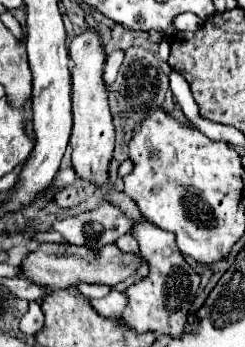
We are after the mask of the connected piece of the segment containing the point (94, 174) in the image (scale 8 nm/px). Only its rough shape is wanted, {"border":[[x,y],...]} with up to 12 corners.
{"border":[[96,28],[70,42],[70,136],[76,174],[108,190],[132,220],[142,212],[110,188],[114,122]]}

